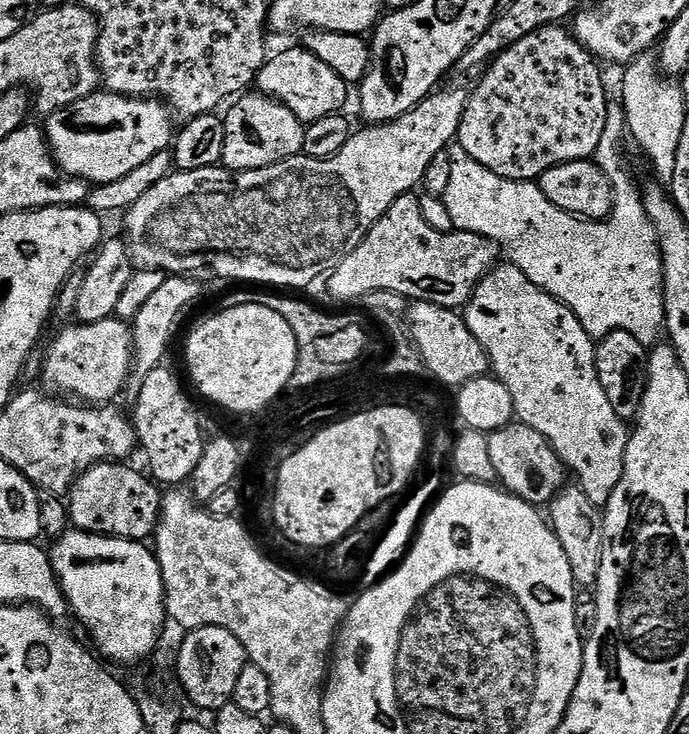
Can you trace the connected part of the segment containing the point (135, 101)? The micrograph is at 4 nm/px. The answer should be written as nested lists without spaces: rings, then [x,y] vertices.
[[[97,90],[47,117],[42,127],[60,171],[99,186],[118,182],[118,178],[126,178],[130,170],[142,166],[154,154],[169,151],[174,140],[172,120],[168,105],[155,98]]]

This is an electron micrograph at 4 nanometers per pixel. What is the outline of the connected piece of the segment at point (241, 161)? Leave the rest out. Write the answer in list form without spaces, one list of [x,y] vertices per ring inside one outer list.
[[[244,94],[231,105],[228,116],[223,117],[225,126],[225,145],[222,146],[222,164],[230,172],[245,172],[246,170],[258,170],[266,166],[274,166],[283,160],[289,160],[301,155],[304,151],[305,125],[285,106],[270,96]]]

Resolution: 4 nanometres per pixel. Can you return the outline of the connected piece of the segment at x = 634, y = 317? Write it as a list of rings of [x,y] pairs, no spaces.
[[[620,98],[609,99],[606,106],[606,130],[602,130],[602,142],[598,142],[594,157],[596,165],[604,171],[606,178],[610,178],[614,190],[612,213],[604,220],[586,220],[554,206],[554,202],[542,194],[539,183],[507,180],[486,170],[486,166],[474,162],[474,158],[462,150],[459,142],[453,143],[450,148],[453,162],[450,186],[442,199],[456,230],[493,240],[510,263],[518,266],[518,270],[522,270],[522,274],[534,282],[534,286],[546,290],[546,294],[565,304],[576,315],[578,322],[582,322],[586,334],[590,334],[593,340],[599,342],[618,330],[626,330],[626,334],[634,334],[638,342],[652,346],[661,339],[666,328],[664,259],[658,230],[646,212],[641,185],[636,185],[631,174],[624,169],[624,140],[628,139],[624,101]]]

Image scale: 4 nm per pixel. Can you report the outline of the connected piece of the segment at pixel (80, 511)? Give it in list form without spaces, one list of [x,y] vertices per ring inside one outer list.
[[[124,462],[95,464],[76,479],[66,497],[68,518],[73,529],[93,532],[96,536],[141,542],[155,533],[160,523],[161,489],[143,471],[135,472],[128,466]]]

